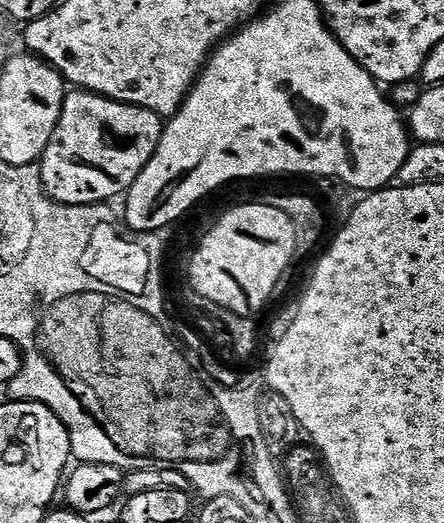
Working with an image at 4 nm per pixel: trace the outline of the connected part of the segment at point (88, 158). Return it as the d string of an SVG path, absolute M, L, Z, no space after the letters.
M71 90L62 106L60 121L40 160L42 190L64 205L110 203L117 195L118 198L125 196L136 177L140 177L144 165L148 165L148 161L156 153L163 126L163 116L157 115L155 111L107 99L106 96L96 95L92 91Z

